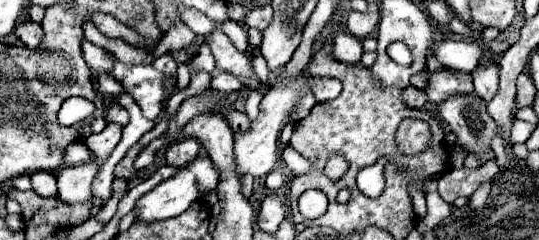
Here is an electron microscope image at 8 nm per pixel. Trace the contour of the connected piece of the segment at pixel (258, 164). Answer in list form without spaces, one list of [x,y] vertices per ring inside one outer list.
[[[301,72],[295,80],[291,82],[283,82],[275,88],[271,88],[261,104],[259,104],[259,116],[251,122],[249,130],[247,132],[237,132],[233,138],[235,138],[235,148],[233,148],[233,154],[235,154],[235,160],[237,160],[237,174],[243,176],[243,174],[251,174],[251,176],[265,176],[273,170],[275,162],[277,162],[277,138],[281,134],[281,128],[289,122],[289,116],[293,112],[293,108],[297,106],[299,98],[309,90],[309,84],[307,84],[307,74]]]

